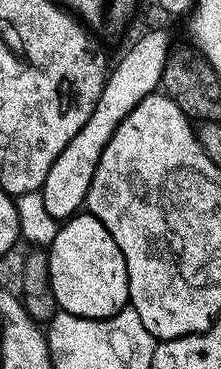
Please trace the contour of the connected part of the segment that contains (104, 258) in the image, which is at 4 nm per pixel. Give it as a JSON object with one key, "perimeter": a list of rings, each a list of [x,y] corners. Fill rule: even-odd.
{"perimeter":[[[76,213],[63,220],[46,254],[48,286],[59,310],[87,319],[108,319],[125,310],[128,303],[128,266],[102,221],[87,213]]]}

